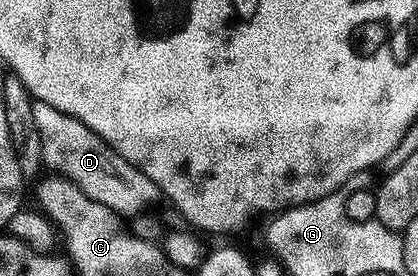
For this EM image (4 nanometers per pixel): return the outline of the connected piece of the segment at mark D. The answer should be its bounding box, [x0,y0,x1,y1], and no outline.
[32,101,160,219]

